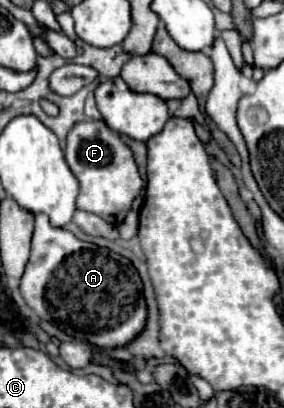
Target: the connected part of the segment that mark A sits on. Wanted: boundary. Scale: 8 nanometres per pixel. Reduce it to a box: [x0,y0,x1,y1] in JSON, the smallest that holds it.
[21,215,147,349]

